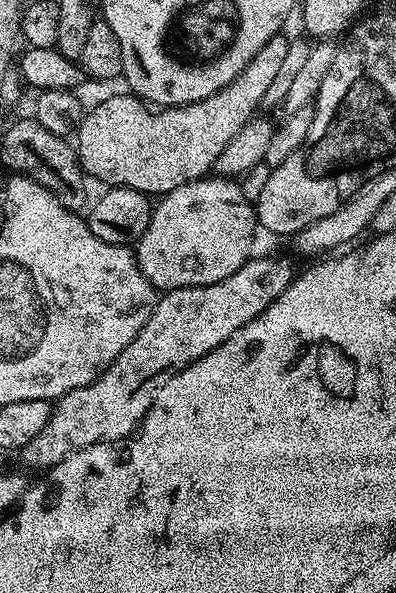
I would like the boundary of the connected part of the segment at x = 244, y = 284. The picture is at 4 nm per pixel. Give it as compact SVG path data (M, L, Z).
M256 258L244 262L230 278L222 282L210 286L188 286L162 293L155 304L151 320L147 320L147 324L139 328L139 336L135 336L135 340L131 340L131 344L127 344L127 348L123 348L123 352L115 356L113 363L94 382L83 388L75 388L56 399L51 420L47 420L47 428L43 428L43 432L39 432L39 436L35 436L31 444L20 450L19 458L31 469L45 472L50 466L59 464L59 460L63 460L71 452L94 446L96 442L120 443L128 439L141 425L155 396L163 388L163 384L167 384L167 380L183 372L183 368L187 368L195 360L207 356L207 352L219 348L219 344L223 344L227 336L243 328L243 324L255 320L255 316L262 314L289 287L295 277L295 270L283 259Z

